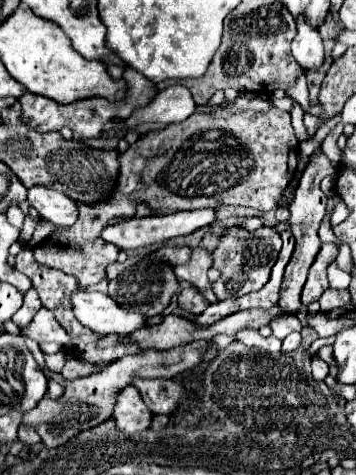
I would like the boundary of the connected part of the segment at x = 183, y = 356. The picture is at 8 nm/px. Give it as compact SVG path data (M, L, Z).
M192 341L184 347L174 347L170 351L148 349L140 355L126 355L126 357L110 363L108 367L104 367L100 373L92 373L88 377L66 381L64 395L60 399L42 397L42 401L30 413L24 413L24 423L36 425L36 427L40 425L42 441L50 443L56 439L56 447L58 447L58 445L70 441L72 437L76 437L78 433L112 419L118 391L132 385L134 377L140 377L140 379L174 377L174 375L198 365L198 361L202 359L202 349L206 349L206 341Z

